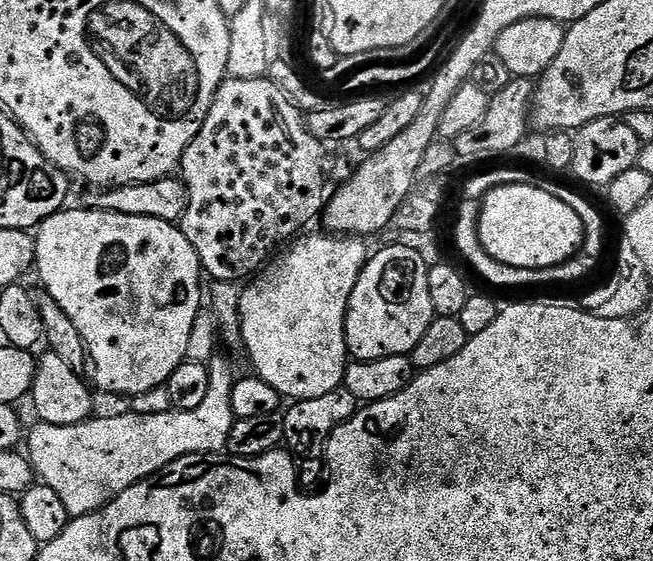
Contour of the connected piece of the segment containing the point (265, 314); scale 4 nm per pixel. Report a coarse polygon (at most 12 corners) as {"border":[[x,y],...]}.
{"border":[[301,235],[240,293],[251,371],[343,385],[363,239]]}

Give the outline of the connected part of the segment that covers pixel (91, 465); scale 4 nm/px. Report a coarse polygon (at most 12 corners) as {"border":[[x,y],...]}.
{"border":[[232,368],[194,410],[36,422],[27,455],[69,517],[183,456],[223,453]]}

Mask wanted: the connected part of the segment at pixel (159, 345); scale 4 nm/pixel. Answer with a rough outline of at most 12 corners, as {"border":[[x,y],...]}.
{"border":[[58,210],[43,291],[97,389],[188,359],[200,259],[171,220]]}

